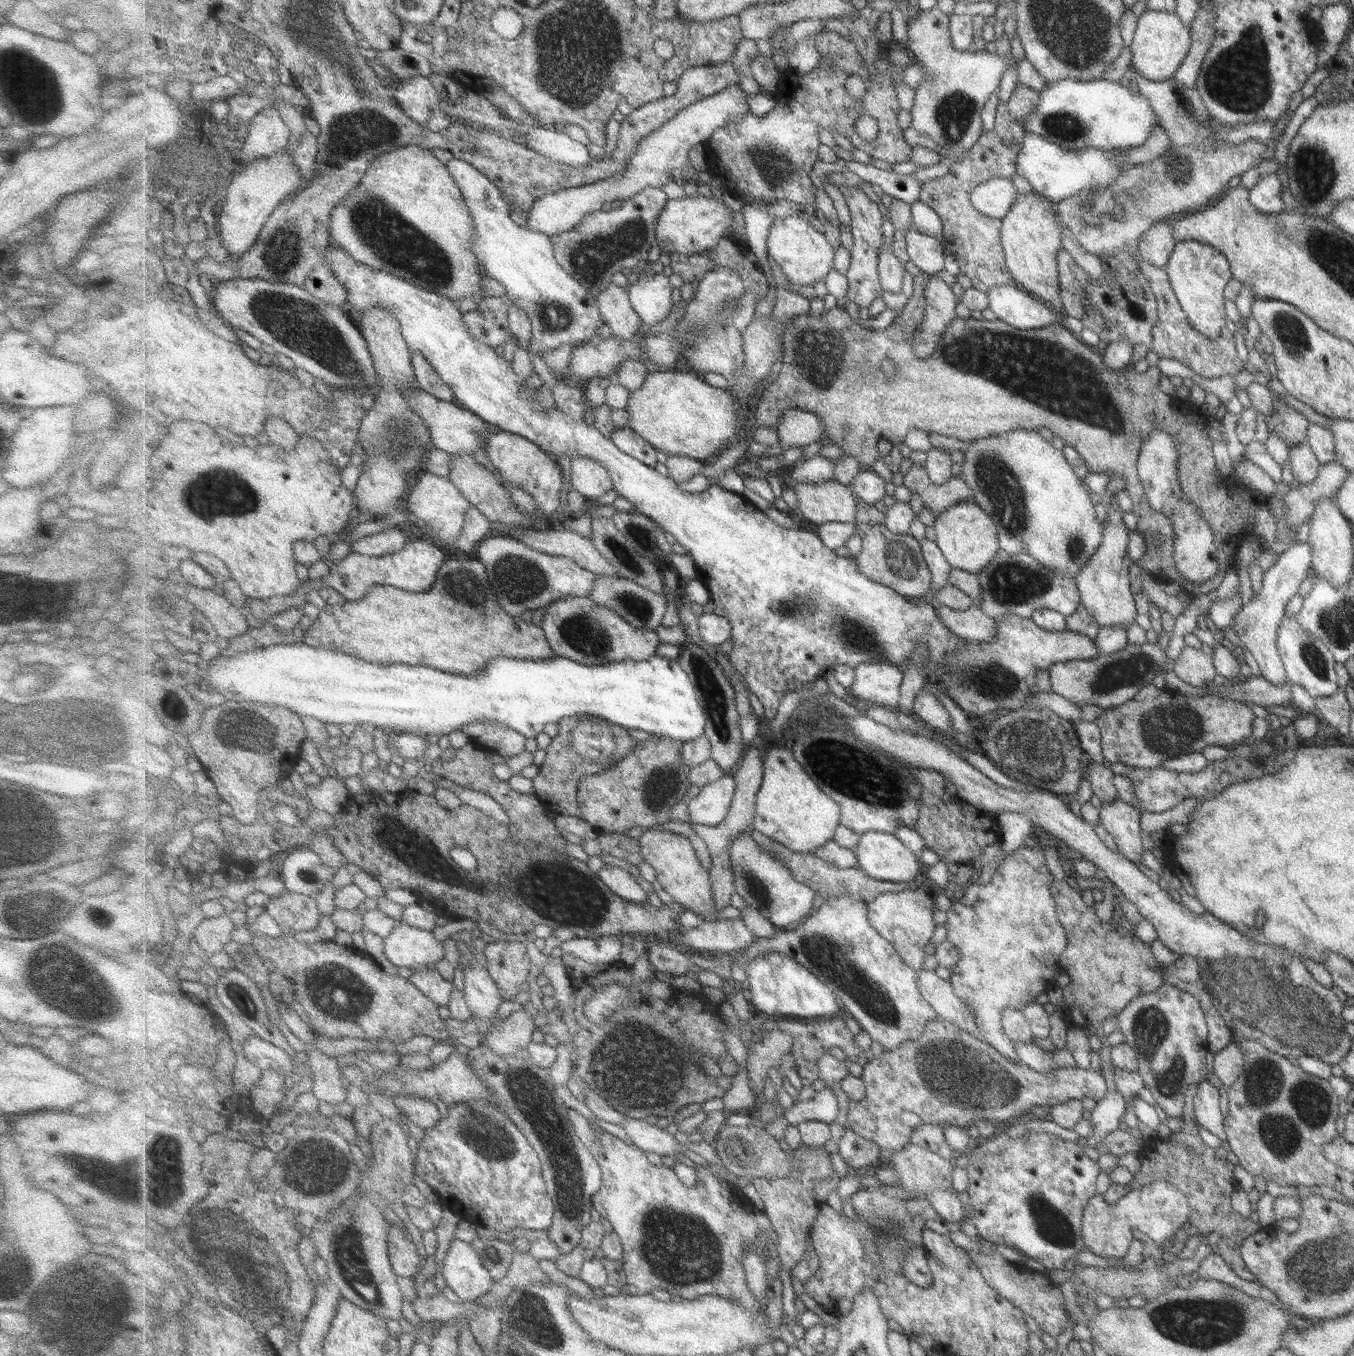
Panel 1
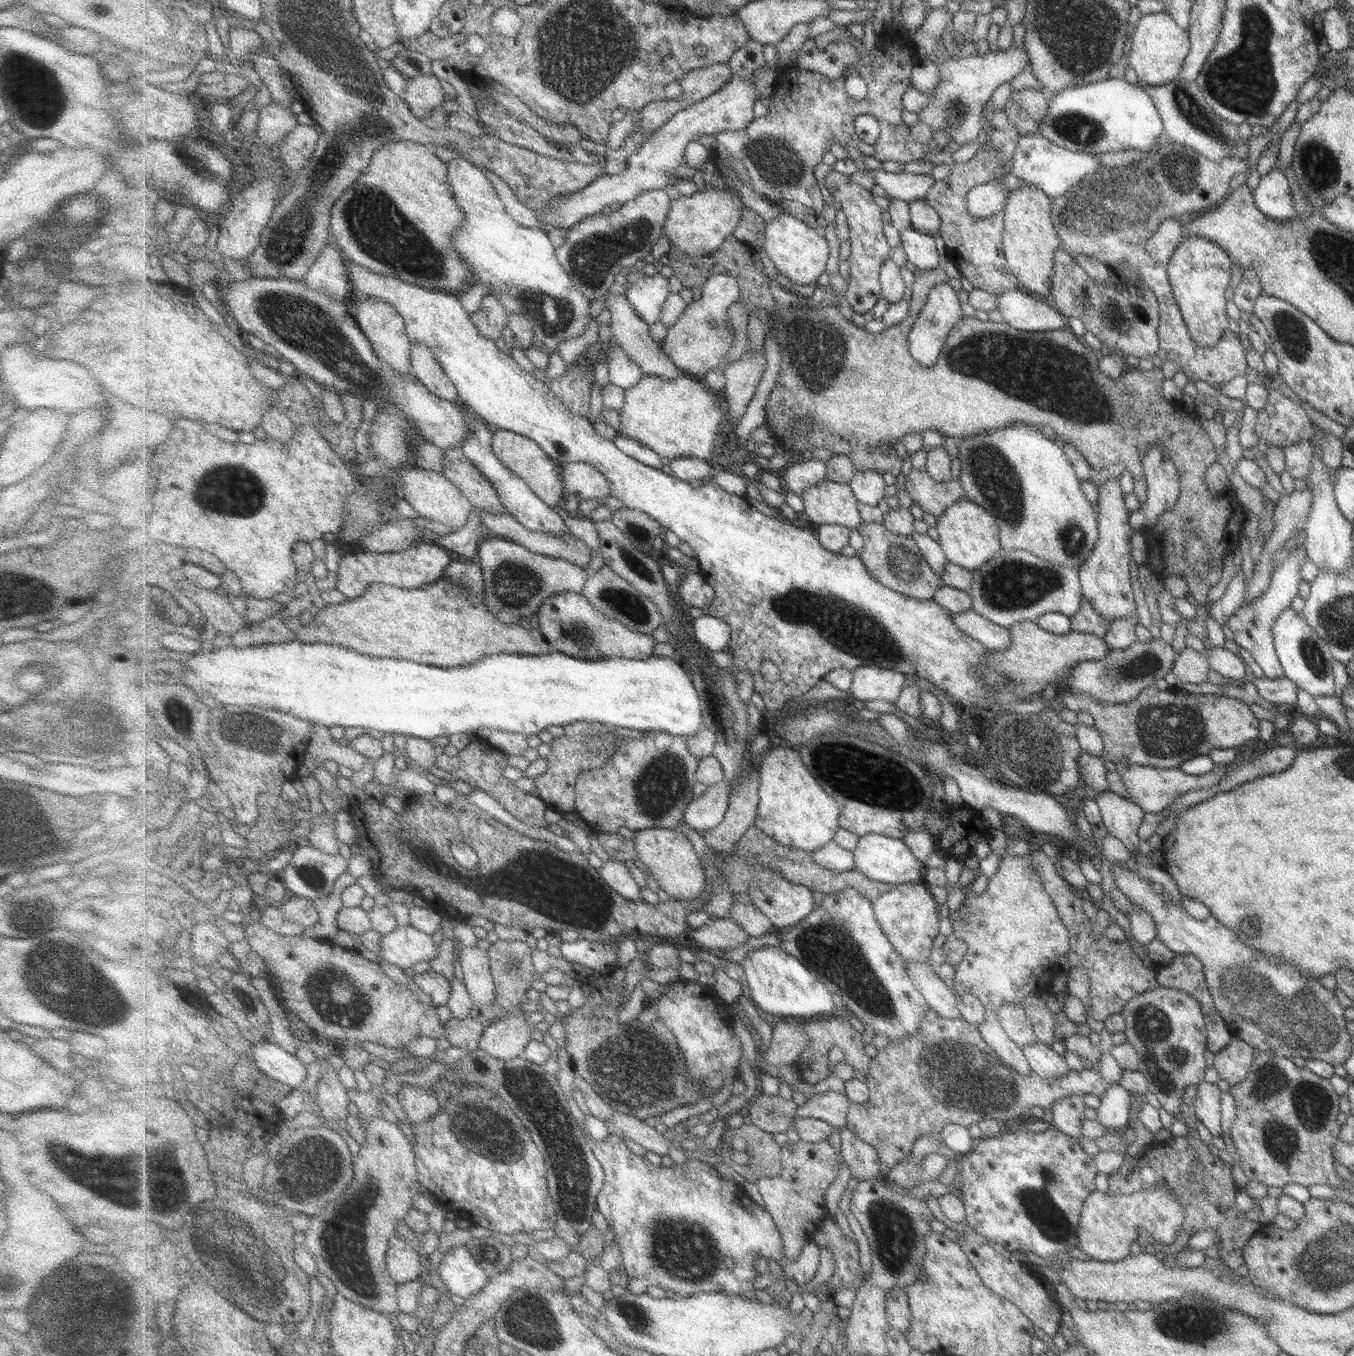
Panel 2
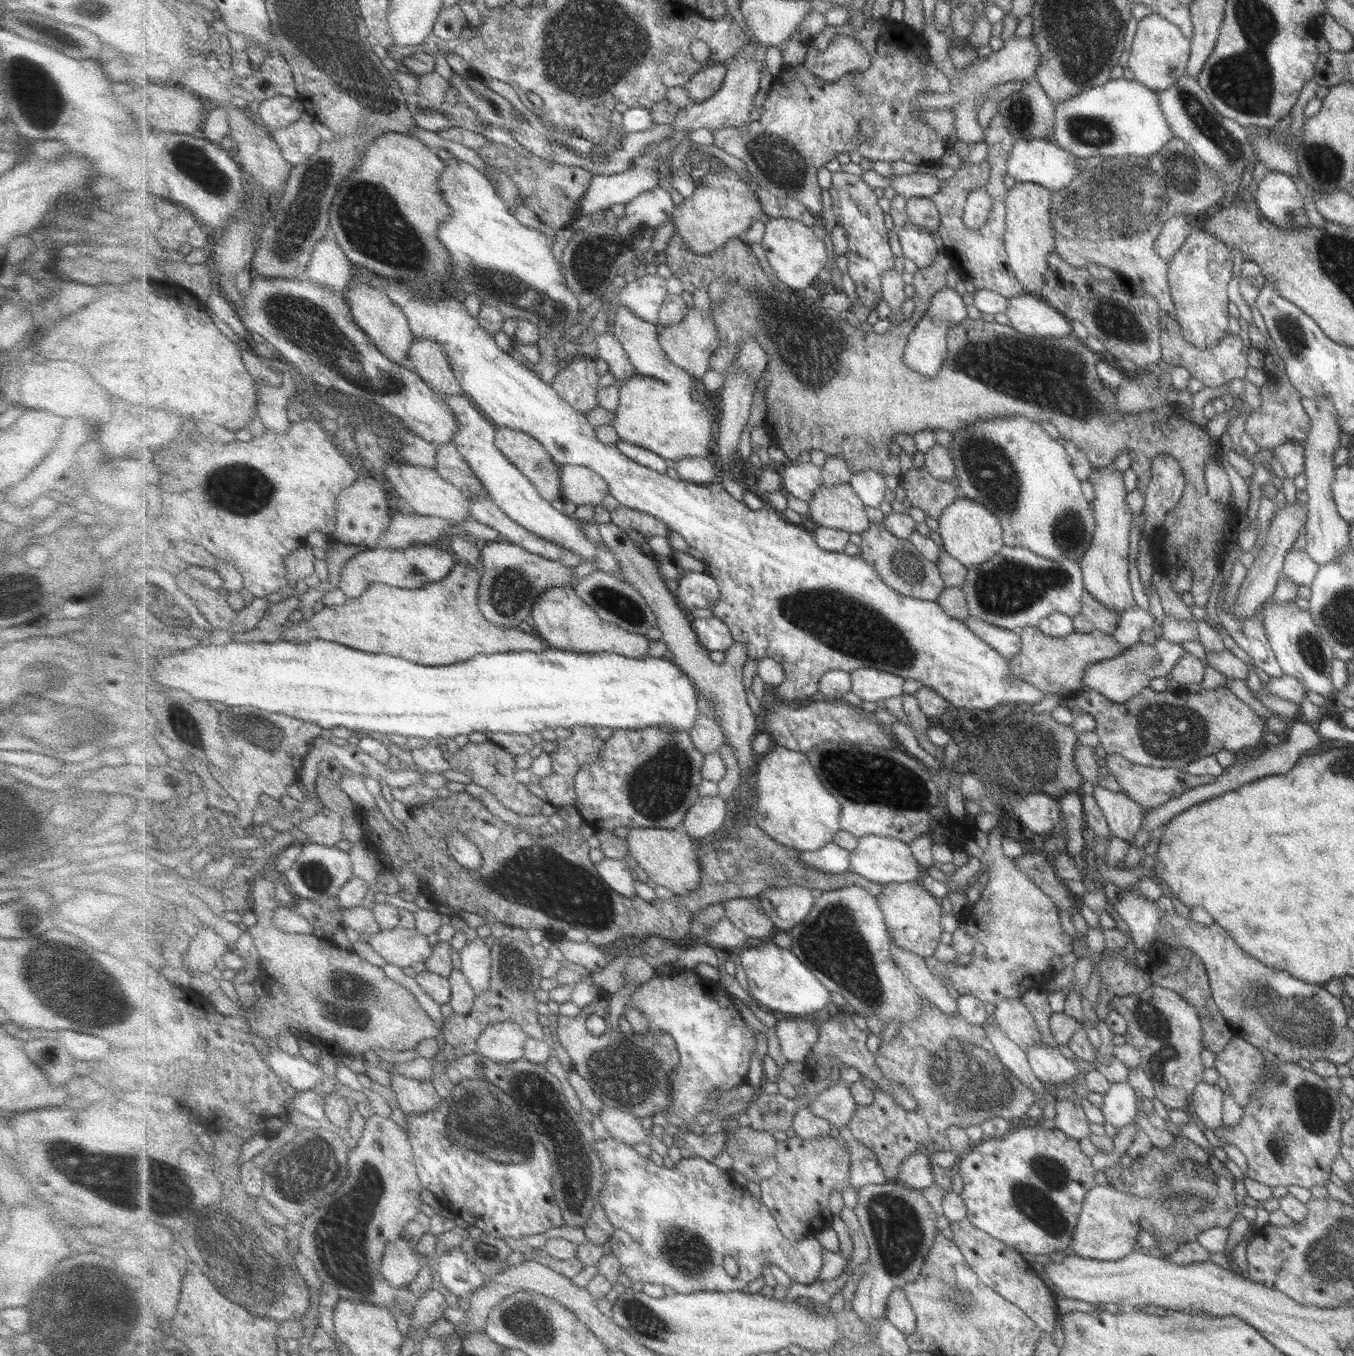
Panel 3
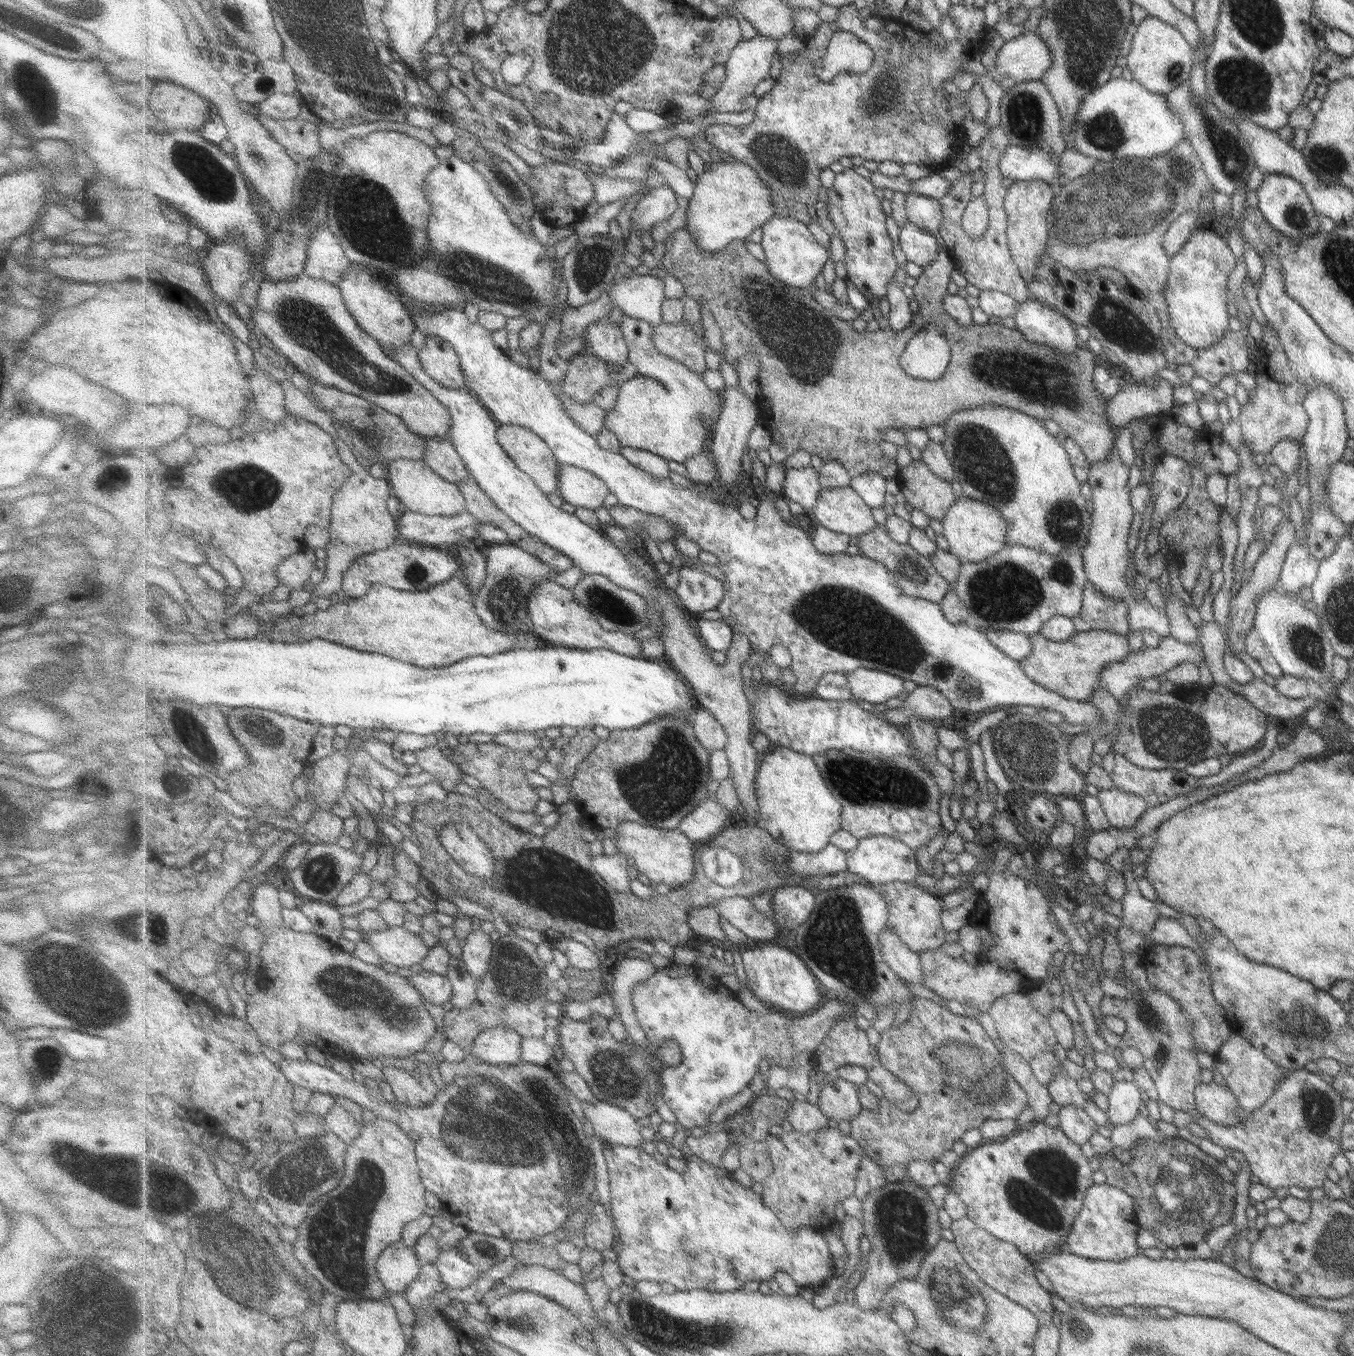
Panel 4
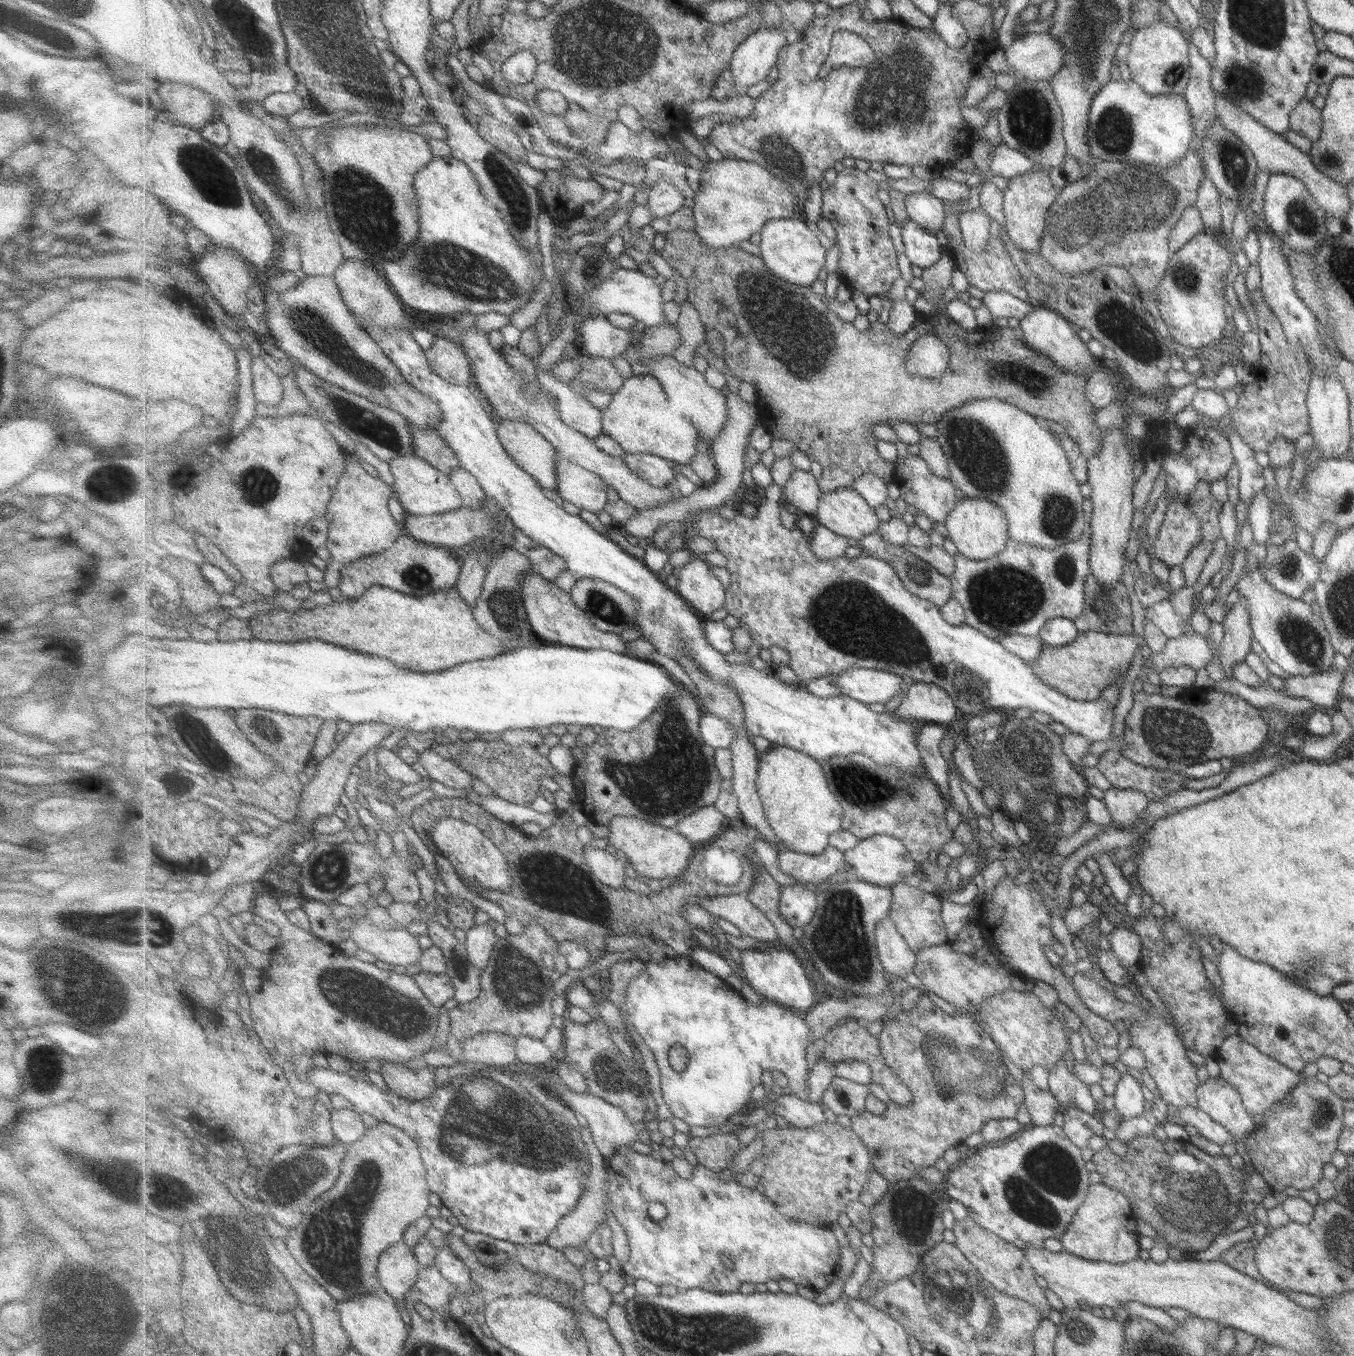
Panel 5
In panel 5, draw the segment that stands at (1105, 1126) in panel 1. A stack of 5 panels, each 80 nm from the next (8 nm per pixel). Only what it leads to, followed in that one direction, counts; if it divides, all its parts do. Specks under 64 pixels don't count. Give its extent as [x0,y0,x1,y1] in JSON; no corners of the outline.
[1112,1073,1148,1119]

